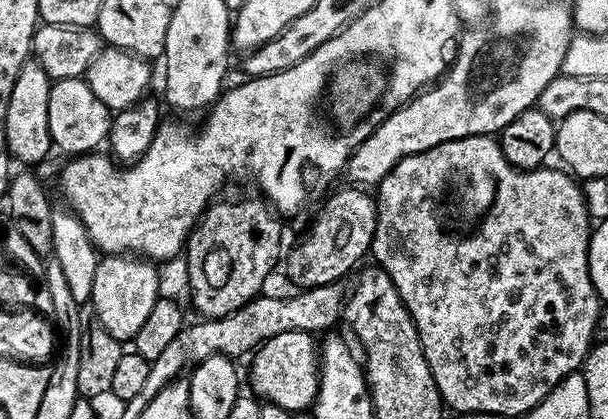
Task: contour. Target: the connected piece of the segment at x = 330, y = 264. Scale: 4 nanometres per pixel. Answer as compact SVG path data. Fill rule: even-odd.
M337 187L323 201L325 204L321 206L316 221L309 226L308 233L293 246L289 256L287 253L288 276L297 284L297 289L307 290L343 281L343 276L348 271L351 273L363 256L369 255L376 229L376 202L369 193L368 196L364 193L367 191L363 187L347 187Z

